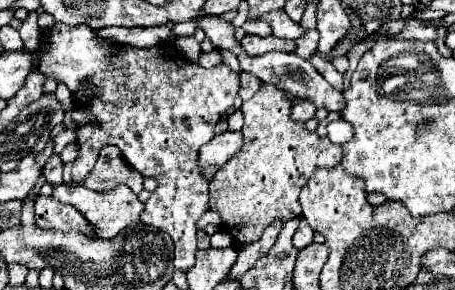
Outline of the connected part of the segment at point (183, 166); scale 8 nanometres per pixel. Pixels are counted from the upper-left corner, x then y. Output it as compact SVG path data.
M55 23L49 29L41 31L39 39L39 71L43 75L55 79L57 83L65 83L75 95L83 85L93 85L95 95L81 105L81 111L87 111L93 115L93 123L85 123L83 127L77 127L77 145L79 155L73 161L73 181L83 181L95 161L99 151L105 145L117 145L123 155L127 155L127 161L131 167L135 167L141 175L155 177L157 189L151 193L149 201L145 203L145 211L141 215L143 223L153 225L165 233L171 235L175 243L175 259L173 265L177 271L187 273L195 263L195 251L197 251L197 221L199 217L209 209L209 183L201 177L199 165L197 165L197 153L199 147L213 139L215 135L215 123L233 107L233 101L239 91L239 75L233 73L227 65L217 65L211 69L203 69L197 63L189 63L181 53L175 49L173 43L157 43L149 49L137 49L131 45L117 45L115 39L101 39L97 31L91 31L87 25L79 27L67 27L63 23Z

